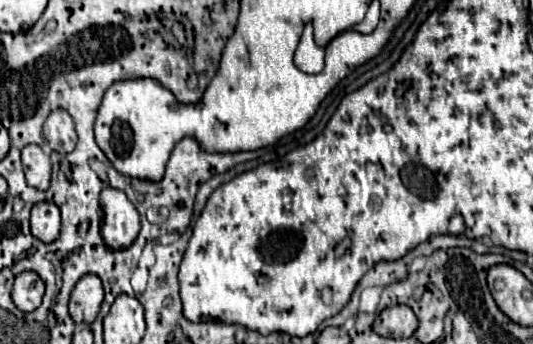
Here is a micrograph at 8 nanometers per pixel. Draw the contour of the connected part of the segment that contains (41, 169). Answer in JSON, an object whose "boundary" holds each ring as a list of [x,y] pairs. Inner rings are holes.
{"boundary":[[[25,145],[21,151],[21,159],[27,183],[41,191],[49,189],[49,179],[51,179],[49,155],[45,155],[39,145]]]}

